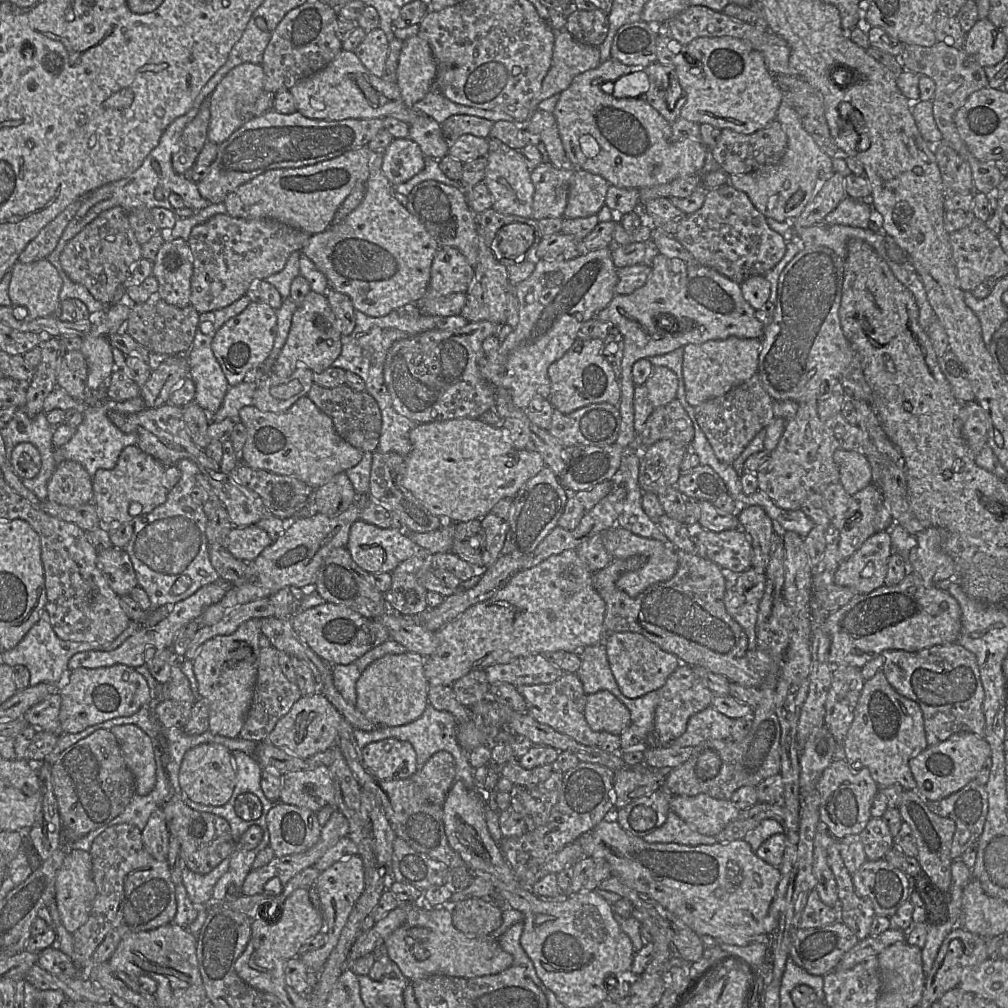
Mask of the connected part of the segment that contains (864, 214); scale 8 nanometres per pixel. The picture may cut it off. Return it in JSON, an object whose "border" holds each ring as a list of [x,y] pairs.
{"border":[[[846,196],[825,217],[824,223],[867,229],[869,221],[874,220],[874,217],[874,210],[868,199],[853,199]]]}

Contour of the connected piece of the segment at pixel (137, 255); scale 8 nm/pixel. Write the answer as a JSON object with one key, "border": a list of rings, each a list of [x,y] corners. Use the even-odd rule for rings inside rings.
{"border":[[[115,206],[101,212],[67,242],[60,254],[60,263],[72,281],[84,285],[96,300],[111,304],[125,298],[124,282],[141,258],[141,244],[130,225],[129,213]]]}

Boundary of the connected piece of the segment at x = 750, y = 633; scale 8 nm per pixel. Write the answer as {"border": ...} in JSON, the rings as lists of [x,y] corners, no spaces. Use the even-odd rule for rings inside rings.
{"border":[[[727,574],[724,604],[727,613],[744,630],[748,639],[747,649],[757,649],[756,621],[758,617],[759,603],[745,603],[744,597],[734,592],[734,577],[729,574]]]}

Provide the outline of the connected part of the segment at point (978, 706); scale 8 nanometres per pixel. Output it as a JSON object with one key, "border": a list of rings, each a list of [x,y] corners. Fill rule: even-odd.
{"border":[[[952,643],[917,652],[886,650],[881,656],[884,658],[881,671],[892,688],[899,695],[919,705],[928,746],[937,745],[960,732],[971,732],[984,737],[984,690],[977,659],[973,653],[957,643]]]}

